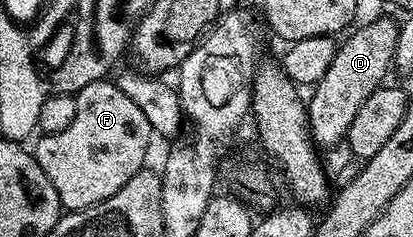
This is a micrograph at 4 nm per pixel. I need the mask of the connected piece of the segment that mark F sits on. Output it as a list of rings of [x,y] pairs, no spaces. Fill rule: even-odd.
[[[105,80],[86,84],[82,92],[75,94],[78,112],[74,112],[74,121],[70,123],[70,128],[66,132],[57,134],[46,134],[35,139],[36,150],[34,157],[36,163],[46,172],[46,180],[54,184],[54,192],[58,192],[58,200],[65,211],[85,210],[94,204],[102,204],[110,196],[118,192],[128,181],[145,169],[144,157],[148,154],[148,145],[154,139],[154,131],[150,120],[146,120],[146,112],[118,88],[115,81]]]

